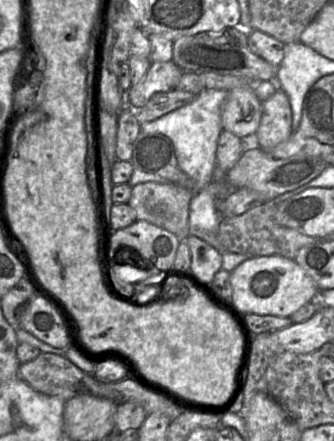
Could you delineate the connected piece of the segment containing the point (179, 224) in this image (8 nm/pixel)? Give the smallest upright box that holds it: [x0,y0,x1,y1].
[128,182,192,241]

